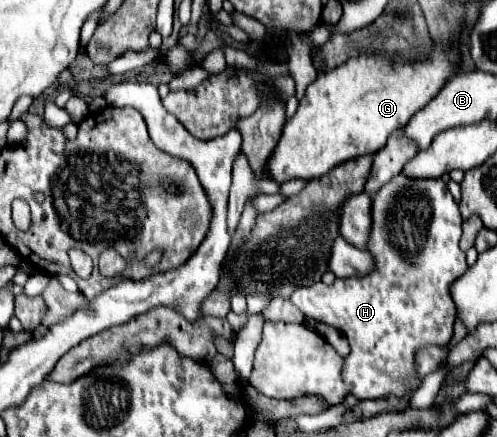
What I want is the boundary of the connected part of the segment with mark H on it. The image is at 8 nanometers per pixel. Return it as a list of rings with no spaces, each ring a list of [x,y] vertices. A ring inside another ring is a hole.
[[[397,175],[393,181],[389,181],[387,185],[381,187],[381,191],[375,195],[373,199],[373,229],[371,229],[371,241],[369,241],[369,251],[373,253],[373,257],[377,259],[377,267],[375,273],[369,273],[365,277],[351,277],[351,279],[337,279],[333,285],[323,287],[323,283],[313,283],[311,287],[299,287],[295,289],[295,293],[291,295],[291,303],[295,307],[299,307],[307,319],[317,319],[323,321],[335,329],[339,329],[349,345],[351,345],[351,353],[345,357],[343,361],[343,381],[351,387],[351,393],[359,399],[379,399],[379,397],[389,397],[389,395],[397,395],[403,397],[407,393],[413,393],[421,383],[415,377],[413,371],[413,355],[417,351],[417,347],[425,347],[425,345],[447,345],[451,335],[453,335],[453,321],[455,321],[455,305],[449,297],[449,285],[461,277],[467,271],[467,261],[465,261],[465,251],[461,251],[459,247],[459,239],[461,239],[461,213],[457,203],[453,201],[451,193],[445,191],[447,185],[441,179],[407,179],[405,175]]]

